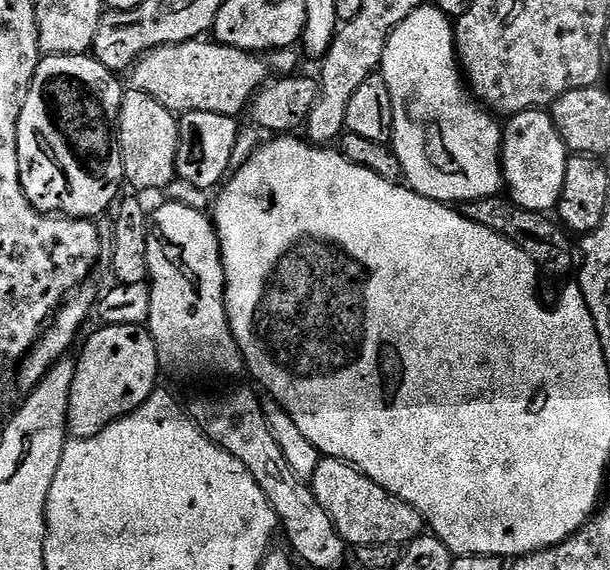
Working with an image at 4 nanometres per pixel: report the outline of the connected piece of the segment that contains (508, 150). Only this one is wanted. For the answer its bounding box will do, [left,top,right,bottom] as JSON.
[501,109,571,213]

